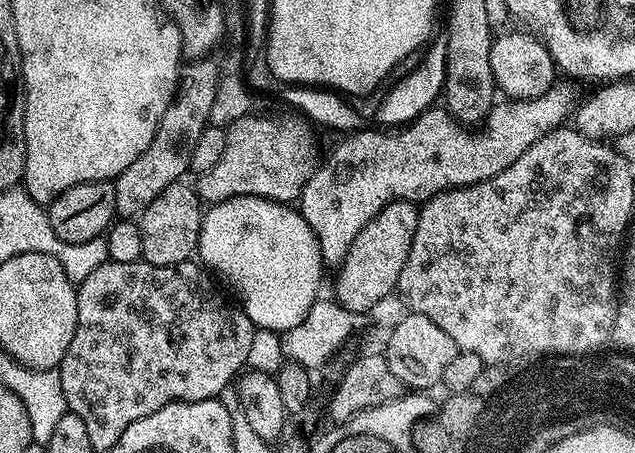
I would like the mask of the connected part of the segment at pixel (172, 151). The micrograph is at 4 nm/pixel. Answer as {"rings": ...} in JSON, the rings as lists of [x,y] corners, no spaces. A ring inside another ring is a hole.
{"rings":[[[212,56],[189,61],[181,69],[176,95],[166,112],[162,112],[162,120],[154,132],[154,140],[150,140],[150,148],[142,151],[122,173],[115,175],[116,212],[121,219],[139,219],[140,213],[150,200],[154,200],[154,196],[158,196],[158,192],[166,192],[170,184],[181,181],[185,177],[183,174],[189,173],[194,144],[198,144],[198,136],[202,136],[205,126],[209,125],[221,75],[222,69]]]}

